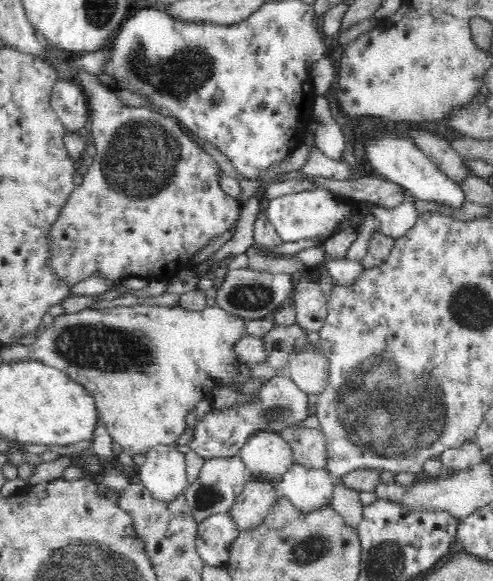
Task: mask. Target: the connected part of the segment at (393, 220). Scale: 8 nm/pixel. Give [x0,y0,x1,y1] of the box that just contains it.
[373,200,418,239]

